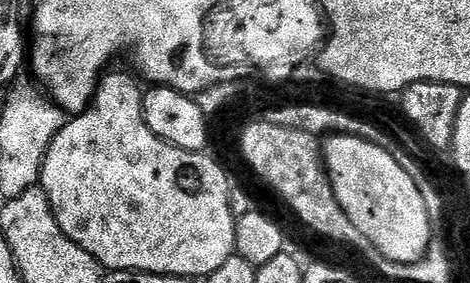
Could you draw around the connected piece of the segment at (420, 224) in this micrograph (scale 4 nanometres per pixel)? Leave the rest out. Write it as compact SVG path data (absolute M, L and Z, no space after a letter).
M328 134L322 140L321 150L323 162L327 165L327 176L331 178L333 193L341 209L345 209L349 221L353 221L353 225L361 229L361 233L371 245L385 257L389 257L389 261L416 263L423 259L431 241L433 228L418 186L414 183L411 173L398 163L396 156L387 152L379 143L371 143L361 136L349 134Z

